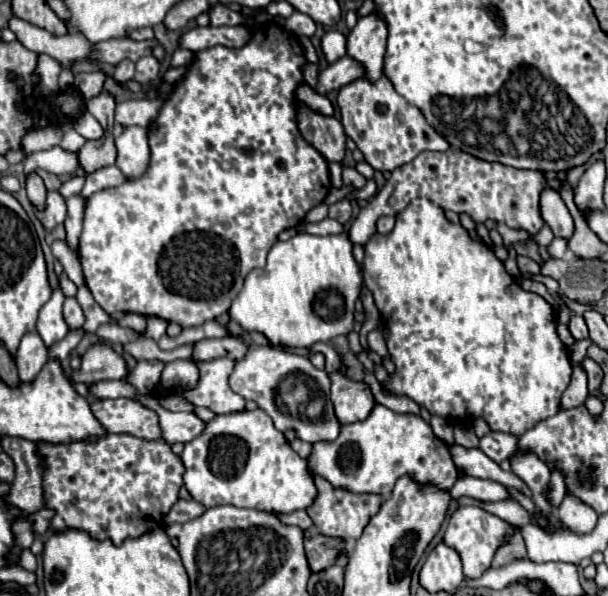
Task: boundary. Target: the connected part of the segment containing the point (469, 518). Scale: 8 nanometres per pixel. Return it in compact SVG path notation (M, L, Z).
M460 506L456 510L456 514L450 516L444 540L446 540L448 546L458 550L458 554L462 558L462 564L464 564L464 576L478 578L490 568L490 562L492 562L492 556L494 556L496 548L502 544L502 540L510 532L512 532L512 526L508 522L500 520L498 516L492 516L478 506Z

